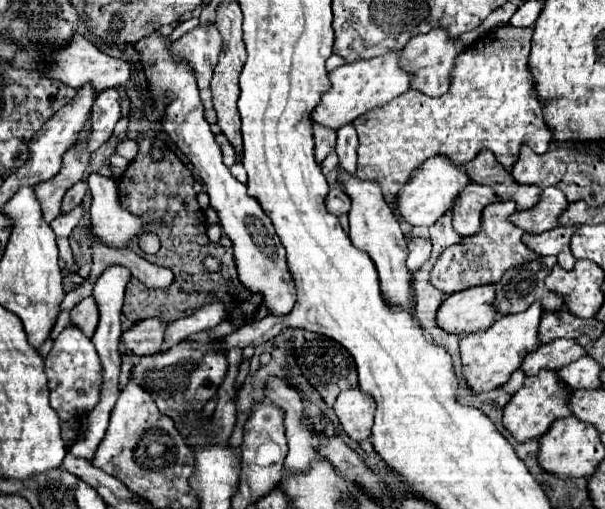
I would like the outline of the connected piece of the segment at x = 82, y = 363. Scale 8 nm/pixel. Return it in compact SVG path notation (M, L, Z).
M70 322L58 334L58 338L54 340L52 350L46 356L46 376L48 376L48 388L50 388L50 406L60 416L62 438L64 438L64 442L68 446L84 438L84 432L86 432L84 418L100 398L100 386L98 386L100 380L102 380L100 368L102 366L100 366L100 358L96 354L94 344L90 342L90 338L80 328L76 328L76 324Z

